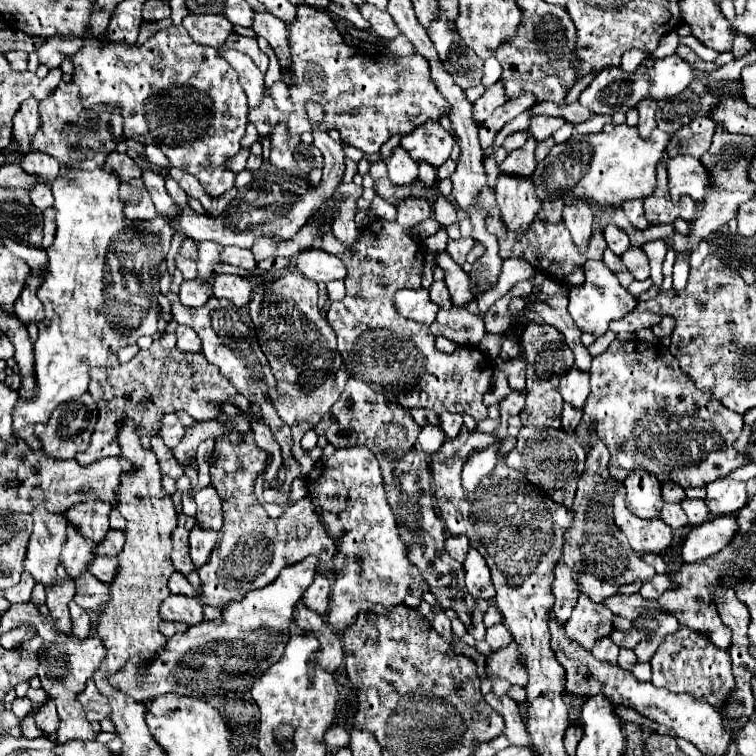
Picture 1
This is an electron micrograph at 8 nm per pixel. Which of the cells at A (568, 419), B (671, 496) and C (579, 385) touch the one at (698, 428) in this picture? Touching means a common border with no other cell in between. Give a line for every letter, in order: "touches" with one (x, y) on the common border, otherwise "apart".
A: touches (579, 423)
B: touches (674, 482)
C: touches (589, 392)

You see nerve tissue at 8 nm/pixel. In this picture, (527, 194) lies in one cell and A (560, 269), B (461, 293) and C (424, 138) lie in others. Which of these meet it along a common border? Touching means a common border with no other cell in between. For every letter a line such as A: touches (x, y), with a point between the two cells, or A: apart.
A: touches (521, 231)
B: apart
C: apart

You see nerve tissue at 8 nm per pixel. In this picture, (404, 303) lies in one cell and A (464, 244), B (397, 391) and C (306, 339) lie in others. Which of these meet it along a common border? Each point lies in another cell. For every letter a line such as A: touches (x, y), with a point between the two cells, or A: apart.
A: apart
B: touches (403, 316)
C: apart

